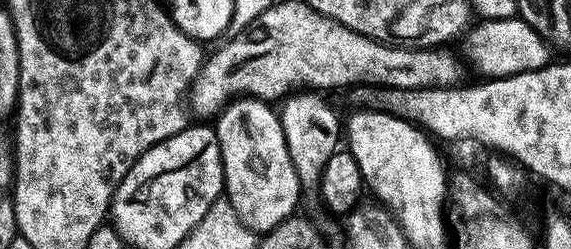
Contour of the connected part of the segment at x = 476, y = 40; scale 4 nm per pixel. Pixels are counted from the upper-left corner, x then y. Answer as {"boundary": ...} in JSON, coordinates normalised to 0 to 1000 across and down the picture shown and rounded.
{"boundary":[[[911,64],[842,80],[837,92],[813,153],[816,149],[814,201],[821,213],[821,249],[842,293],[844,317],[891,313],[897,297],[947,281],[963,261],[963,189],[956,185],[953,161]]]}

